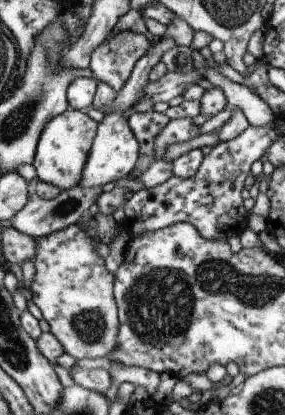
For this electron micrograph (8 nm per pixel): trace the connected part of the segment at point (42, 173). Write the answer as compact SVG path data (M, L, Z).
M69 108L49 120L37 139L34 159L31 163L38 180L56 186L61 191L77 185L97 125L98 123L93 121L87 114Z

